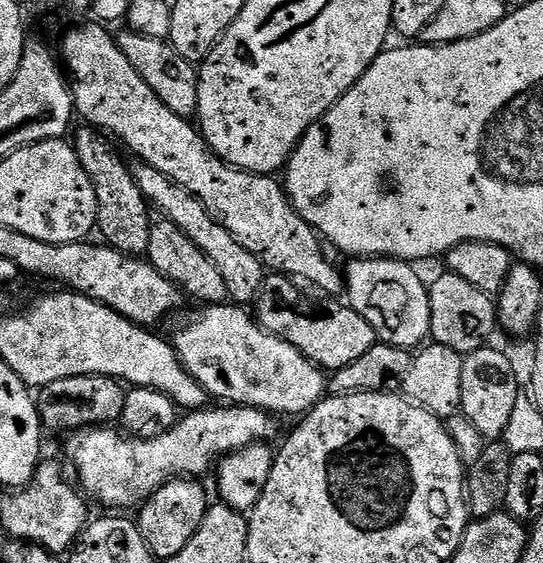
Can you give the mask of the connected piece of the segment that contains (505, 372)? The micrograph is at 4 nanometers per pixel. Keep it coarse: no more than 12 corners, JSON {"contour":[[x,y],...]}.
{"contour":[[502,351],[464,358],[460,409],[505,437],[521,391]]}

